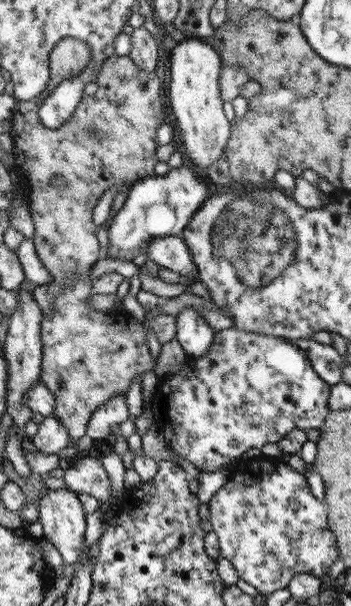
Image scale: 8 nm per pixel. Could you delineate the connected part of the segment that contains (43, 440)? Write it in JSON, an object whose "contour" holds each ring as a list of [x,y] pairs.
{"contour":[[[47,417],[39,426],[39,431],[31,436],[31,443],[37,452],[48,455],[59,455],[60,451],[72,443],[70,435],[54,418]]]}

